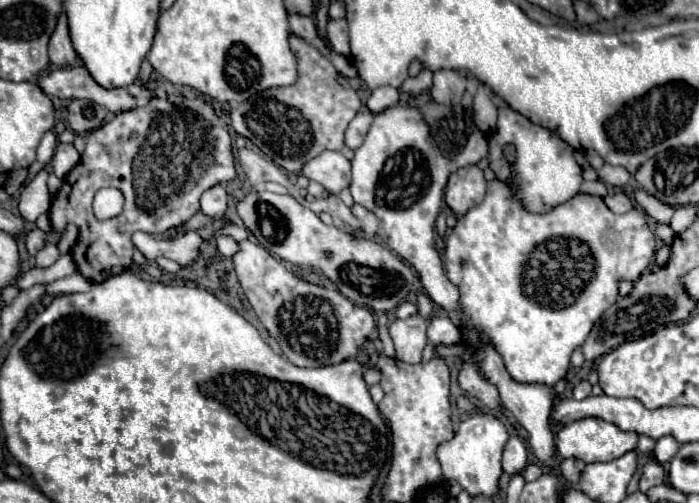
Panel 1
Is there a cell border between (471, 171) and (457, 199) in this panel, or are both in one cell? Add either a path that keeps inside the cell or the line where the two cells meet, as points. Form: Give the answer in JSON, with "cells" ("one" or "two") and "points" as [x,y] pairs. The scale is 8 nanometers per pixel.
{"cells":"one","points":[[458,191]]}

